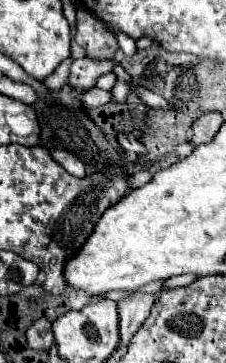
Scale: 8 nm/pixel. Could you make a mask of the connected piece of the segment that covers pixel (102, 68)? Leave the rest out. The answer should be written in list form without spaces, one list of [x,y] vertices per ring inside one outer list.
[[[92,58],[74,60],[70,70],[70,84],[80,88],[92,88],[96,84],[96,78],[112,72],[114,66],[116,66],[114,60],[92,60]]]

